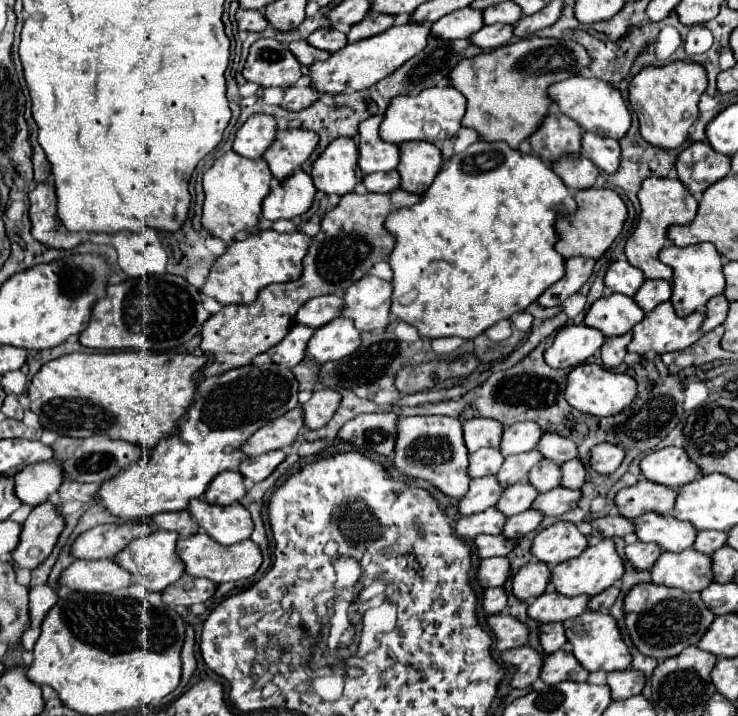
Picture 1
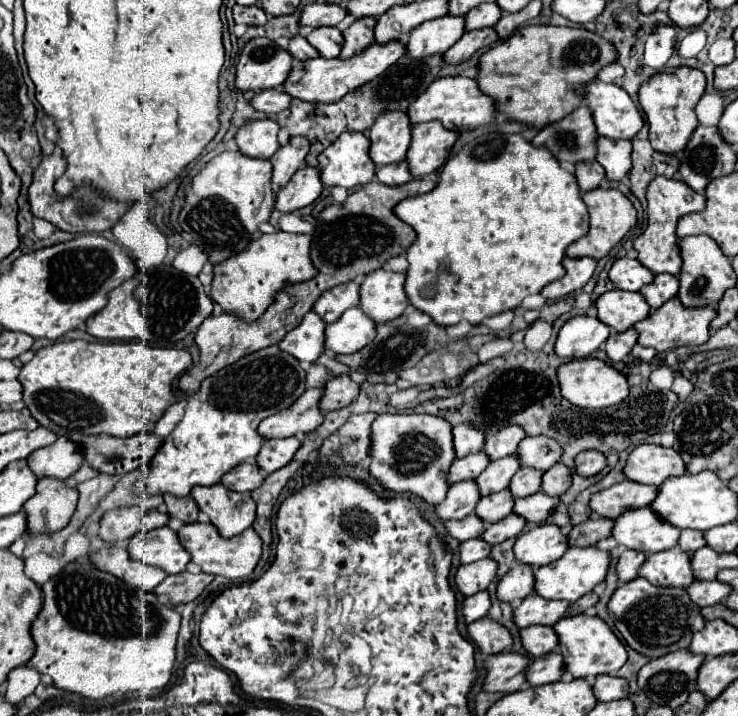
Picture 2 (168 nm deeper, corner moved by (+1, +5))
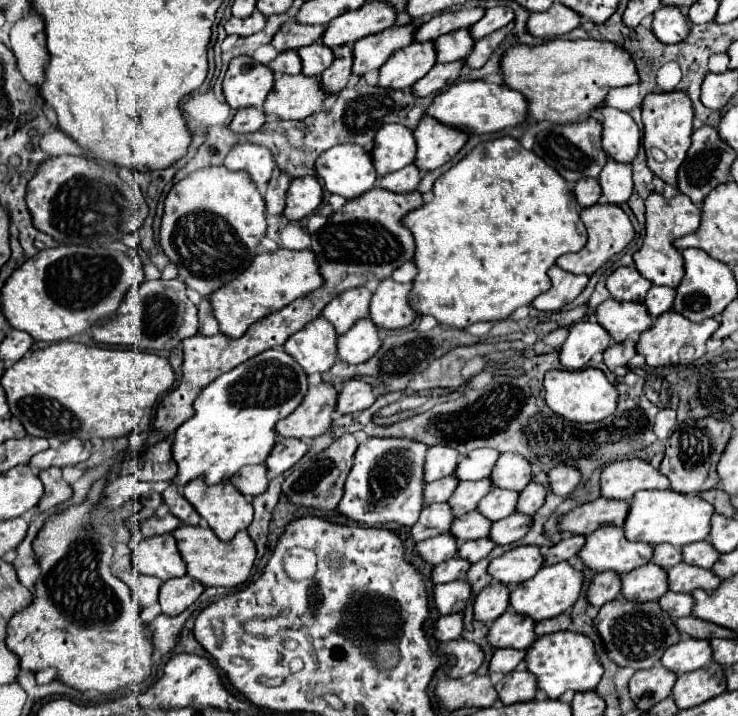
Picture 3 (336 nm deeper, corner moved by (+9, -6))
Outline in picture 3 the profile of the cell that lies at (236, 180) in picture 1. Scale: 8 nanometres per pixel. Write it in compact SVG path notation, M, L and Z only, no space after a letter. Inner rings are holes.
M224 165L194 171L176 183L164 201L160 245L178 265L180 279L204 297L236 279L252 263L264 233L264 199L244 171L230 171Z

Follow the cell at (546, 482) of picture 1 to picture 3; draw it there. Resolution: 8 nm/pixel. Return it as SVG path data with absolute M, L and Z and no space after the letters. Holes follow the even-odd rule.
M496 487L490 491L490 495L486 495L486 499L482 499L482 503L478 505L478 511L482 511L482 515L486 515L492 521L504 519L516 511L518 495L520 495L518 491Z

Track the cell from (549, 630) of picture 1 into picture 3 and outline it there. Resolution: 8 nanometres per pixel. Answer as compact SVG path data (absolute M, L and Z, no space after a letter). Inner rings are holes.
M496 649L494 657L490 659L490 675L506 675L512 673L526 657L526 651L518 649Z

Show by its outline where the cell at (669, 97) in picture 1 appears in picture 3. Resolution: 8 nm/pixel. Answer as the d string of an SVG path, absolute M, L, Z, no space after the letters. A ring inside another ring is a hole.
M670 91L670 93L650 93L642 101L642 123L644 123L644 149L648 155L648 167L666 183L676 185L676 173L680 163L686 157L686 151L690 147L690 135L692 135L692 101L688 93L684 91ZM652 147L658 147L653 148ZM650 149L651 155L650 155ZM662 149L662 151L660 150ZM664 151L664 152L663 152ZM666 153L666 156L665 154ZM652 156L654 159L652 159ZM666 160L666 161L665 161ZM663 162L664 163L658 163Z

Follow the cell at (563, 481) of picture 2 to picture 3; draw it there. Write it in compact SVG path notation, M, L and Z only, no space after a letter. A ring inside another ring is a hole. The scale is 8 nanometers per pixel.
M536 481L528 483L528 487L520 491L516 511L522 511L526 515L534 515L542 507L542 503L546 501L546 495L548 495L548 489L544 485L540 485Z

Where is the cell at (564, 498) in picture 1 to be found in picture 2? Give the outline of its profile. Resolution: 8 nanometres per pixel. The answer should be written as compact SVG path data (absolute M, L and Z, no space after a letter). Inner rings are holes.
M536 492L532 496L516 500L514 502L514 514L522 516L528 522L540 524L550 516L550 512L554 510L556 504L558 504L558 498L550 498L544 492Z

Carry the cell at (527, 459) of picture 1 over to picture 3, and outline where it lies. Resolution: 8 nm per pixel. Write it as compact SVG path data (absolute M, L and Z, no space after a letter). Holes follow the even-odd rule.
M482 479L482 481L462 481L452 499L450 499L450 505L452 505L452 511L454 515L464 515L466 511L472 511L478 507L480 499L488 495L488 491L492 489L492 479Z

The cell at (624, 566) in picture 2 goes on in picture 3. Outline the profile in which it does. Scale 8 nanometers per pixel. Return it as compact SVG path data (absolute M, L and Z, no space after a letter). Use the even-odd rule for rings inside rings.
M602 571L594 577L594 581L588 587L588 603L594 607L602 607L610 599L618 597L620 589L620 575L616 571Z

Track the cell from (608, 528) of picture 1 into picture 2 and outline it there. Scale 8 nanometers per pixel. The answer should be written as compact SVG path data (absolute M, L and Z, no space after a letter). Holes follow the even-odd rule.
M592 516L586 522L574 526L568 534L570 546L592 546L602 538L608 538L612 534L612 520L606 520L602 516Z

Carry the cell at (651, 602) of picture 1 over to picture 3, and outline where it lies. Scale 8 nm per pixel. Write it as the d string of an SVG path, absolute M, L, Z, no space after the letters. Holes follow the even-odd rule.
M622 595L600 607L598 615L594 617L594 627L606 643L608 657L616 665L632 669L650 669L658 665L664 651L682 639L682 633L678 631L674 619L660 607L658 601L634 603Z

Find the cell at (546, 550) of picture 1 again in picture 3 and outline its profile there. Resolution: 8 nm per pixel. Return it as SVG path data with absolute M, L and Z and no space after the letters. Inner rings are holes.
M520 545L494 559L488 567L488 573L506 585L518 585L534 577L542 565L544 557L538 545Z

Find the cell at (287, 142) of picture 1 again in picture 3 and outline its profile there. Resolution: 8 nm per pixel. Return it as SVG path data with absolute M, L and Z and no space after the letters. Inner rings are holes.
M280 171L276 177L270 179L268 189L266 189L266 195L264 195L268 213L274 213L274 215L280 215L282 213L284 197L286 197L286 189L288 189L290 181L292 181L292 177L286 171Z

